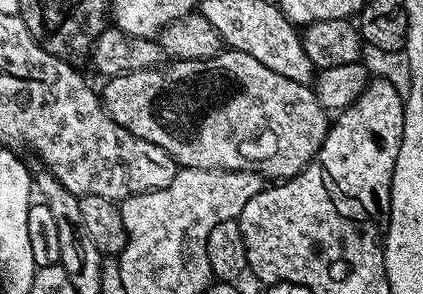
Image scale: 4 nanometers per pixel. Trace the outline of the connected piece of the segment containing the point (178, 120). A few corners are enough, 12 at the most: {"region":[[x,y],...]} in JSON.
{"region":[[228,49],[114,75],[103,102],[181,169],[291,179],[312,86]]}

